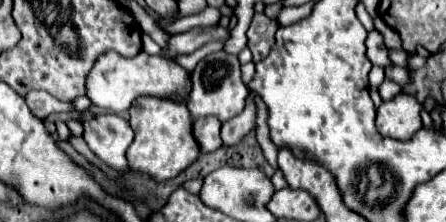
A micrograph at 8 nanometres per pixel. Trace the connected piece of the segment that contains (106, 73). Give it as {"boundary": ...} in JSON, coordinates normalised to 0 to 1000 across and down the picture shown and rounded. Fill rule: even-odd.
{"boundary":[[[240,234],[222,252],[209,315],[195,342],[195,432],[204,459],[226,495],[276,505],[289,495],[303,441],[312,432],[348,432],[348,441],[379,441],[401,468],[419,459],[428,423],[428,333],[406,306],[397,279],[370,252],[334,252],[312,234],[303,261],[271,261],[258,234]]]}

